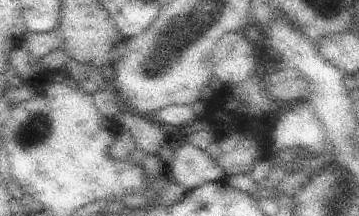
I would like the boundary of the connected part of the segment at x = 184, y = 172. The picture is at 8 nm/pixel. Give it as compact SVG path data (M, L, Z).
M189 142L177 151L171 165L171 175L188 192L209 182L223 182L227 176L218 160Z

